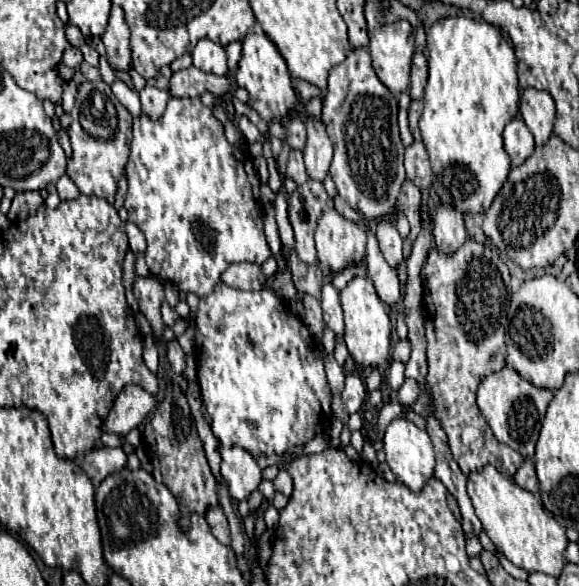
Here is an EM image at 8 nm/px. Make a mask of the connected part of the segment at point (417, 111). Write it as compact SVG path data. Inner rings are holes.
M411 101L411 107L409 107L409 127L411 127L411 133L415 137L415 141L421 141L421 133L419 133L419 119L421 119L421 113L423 113L423 101Z

